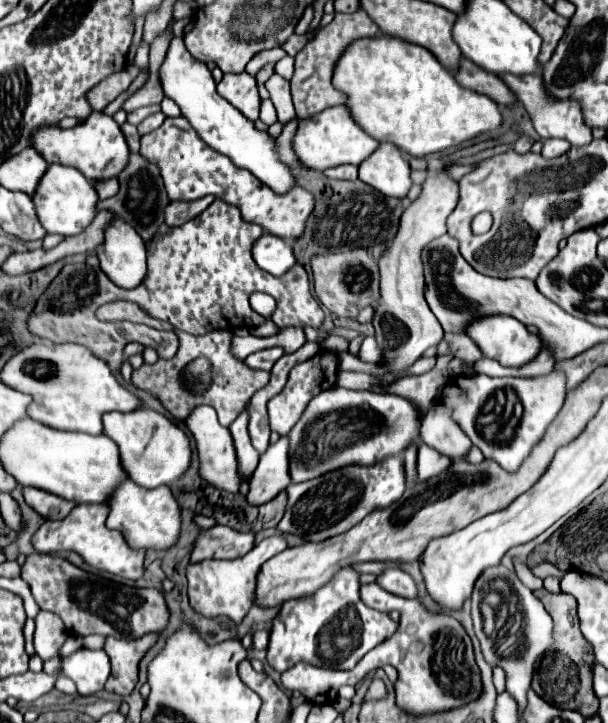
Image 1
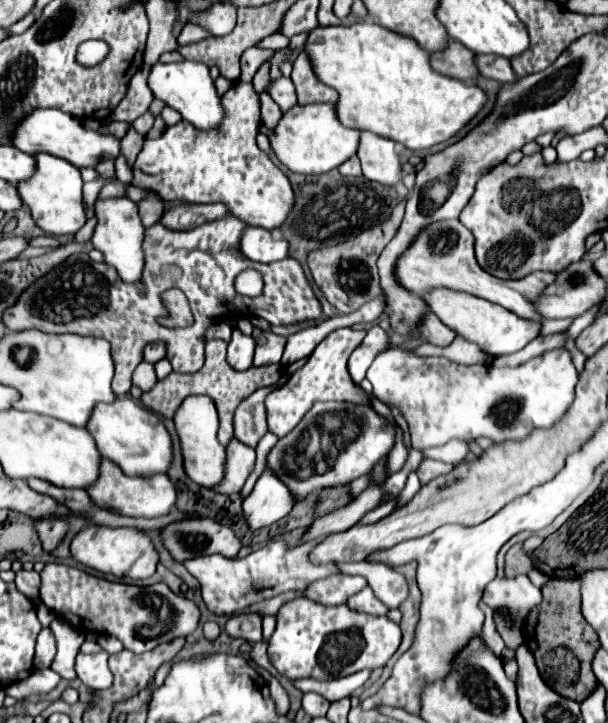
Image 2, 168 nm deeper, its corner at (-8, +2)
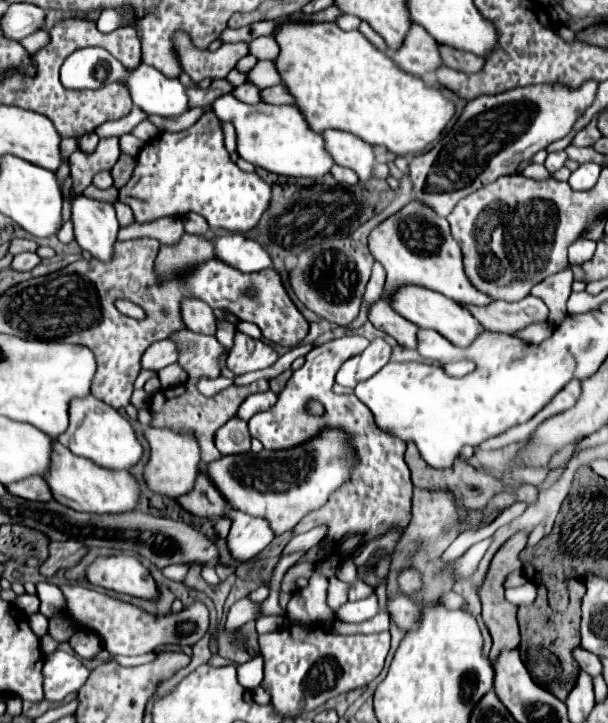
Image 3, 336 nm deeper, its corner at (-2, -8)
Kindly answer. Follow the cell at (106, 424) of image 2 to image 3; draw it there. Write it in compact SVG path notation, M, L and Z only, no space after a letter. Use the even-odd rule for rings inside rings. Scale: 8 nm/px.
M92 394L86 398L70 400L70 424L68 424L66 432L62 436L58 436L58 440L62 440L62 444L66 448L70 448L70 452L74 452L76 456L88 458L88 460L92 460L104 468L112 468L112 470L128 470L142 456L142 446L136 440L136 434L134 434L130 422L126 418L122 418L112 406L100 402Z

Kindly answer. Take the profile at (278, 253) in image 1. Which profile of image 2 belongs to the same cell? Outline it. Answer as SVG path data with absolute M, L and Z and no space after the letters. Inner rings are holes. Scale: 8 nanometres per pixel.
M248 226L244 230L240 250L246 258L262 264L272 264L288 258L288 242L284 238L272 236L270 230L254 226Z

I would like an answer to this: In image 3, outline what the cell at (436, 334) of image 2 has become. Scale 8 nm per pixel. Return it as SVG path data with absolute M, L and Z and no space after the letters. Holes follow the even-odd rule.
M376 300L368 308L368 322L374 324L374 328L390 334L400 346L404 348L416 348L416 332L418 326L408 322L406 318L398 316L386 300Z

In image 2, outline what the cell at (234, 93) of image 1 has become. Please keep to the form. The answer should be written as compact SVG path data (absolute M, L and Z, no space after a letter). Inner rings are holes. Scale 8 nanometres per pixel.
M236 82L224 96L222 104L226 108L226 118L220 130L202 132L196 130L190 122L180 120L180 124L166 128L166 132L156 138L144 142L142 152L134 162L134 186L152 188L164 200L182 200L194 204L208 204L208 202L222 202L228 210L238 216L240 220L248 222L250 226L260 226L266 230L276 230L284 224L292 206L296 206L296 196L288 176L274 166L274 162L258 148L256 136L260 126L260 98L252 86L252 82Z

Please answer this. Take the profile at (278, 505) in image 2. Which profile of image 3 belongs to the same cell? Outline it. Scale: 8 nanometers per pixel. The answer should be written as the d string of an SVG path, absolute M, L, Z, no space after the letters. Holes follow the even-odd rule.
M232 510L228 518L232 526L230 534L226 536L226 544L232 558L238 562L248 562L256 558L274 540L270 524L262 518L248 516L240 510Z

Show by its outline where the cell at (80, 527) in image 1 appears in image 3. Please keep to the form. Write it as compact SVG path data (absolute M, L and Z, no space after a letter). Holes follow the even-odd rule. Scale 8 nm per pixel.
M102 556L86 572L94 586L142 600L158 600L158 586L150 572L134 556Z

